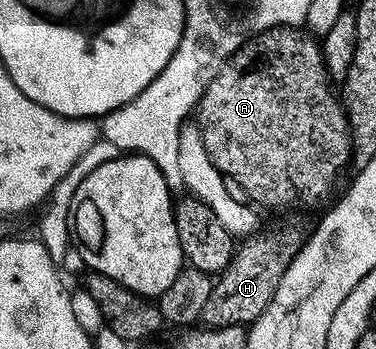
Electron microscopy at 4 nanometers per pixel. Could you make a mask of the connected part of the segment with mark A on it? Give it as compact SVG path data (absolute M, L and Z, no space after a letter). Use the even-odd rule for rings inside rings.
M296 26L268 28L265 32L260 32L255 38L249 40L247 44L243 44L236 53L225 60L222 80L223 76L224 88L213 86L206 89L204 99L198 108L199 116L201 115L198 134L206 146L206 154L210 154L210 162L214 162L214 166L223 176L234 178L246 190L251 203L261 209L263 209L262 207L292 208L295 204L316 204L319 200L326 199L331 194L332 187L335 186L336 179L340 176L340 171L347 166L348 159L352 156L352 136L354 137L354 132L350 127L350 117L337 89L336 92L332 89L334 81L328 75L328 68L324 64L321 41L311 32L301 30Z

